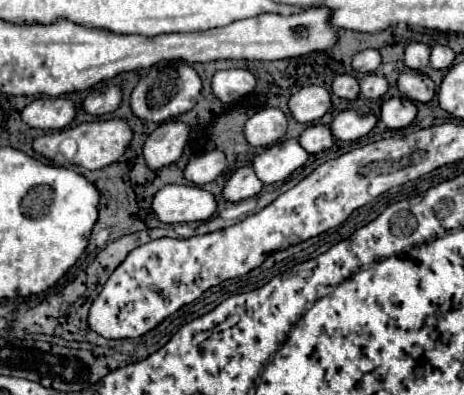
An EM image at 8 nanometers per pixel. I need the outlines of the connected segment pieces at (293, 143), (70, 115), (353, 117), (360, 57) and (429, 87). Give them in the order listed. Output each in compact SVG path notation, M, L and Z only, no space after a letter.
M287 139L271 145L253 159L255 175L263 185L273 185L287 179L295 169L307 161L309 153L299 145L297 139Z
M41 97L21 111L21 119L35 129L63 129L75 119L75 105L63 97Z
M341 111L333 123L331 123L331 133L337 141L355 141L365 137L373 127L375 127L377 117L375 115L365 115L357 111Z
M367 49L367 51L361 51L353 57L353 69L361 75L367 75L367 73L375 73L381 65L381 55L379 51L375 49Z
M403 73L397 79L397 87L403 97L419 103L429 103L435 95L435 85L427 75L421 73Z

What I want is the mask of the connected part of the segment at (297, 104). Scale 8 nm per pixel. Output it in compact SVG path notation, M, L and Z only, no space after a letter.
M321 85L303 87L289 99L289 111L293 119L305 125L319 121L327 113L329 107L331 107L329 91L323 89Z

